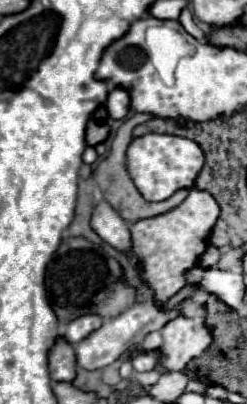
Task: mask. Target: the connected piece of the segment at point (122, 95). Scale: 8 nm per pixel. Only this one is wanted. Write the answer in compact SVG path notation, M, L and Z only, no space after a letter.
M113 87L107 97L107 111L113 119L123 119L129 113L131 97L123 87Z

